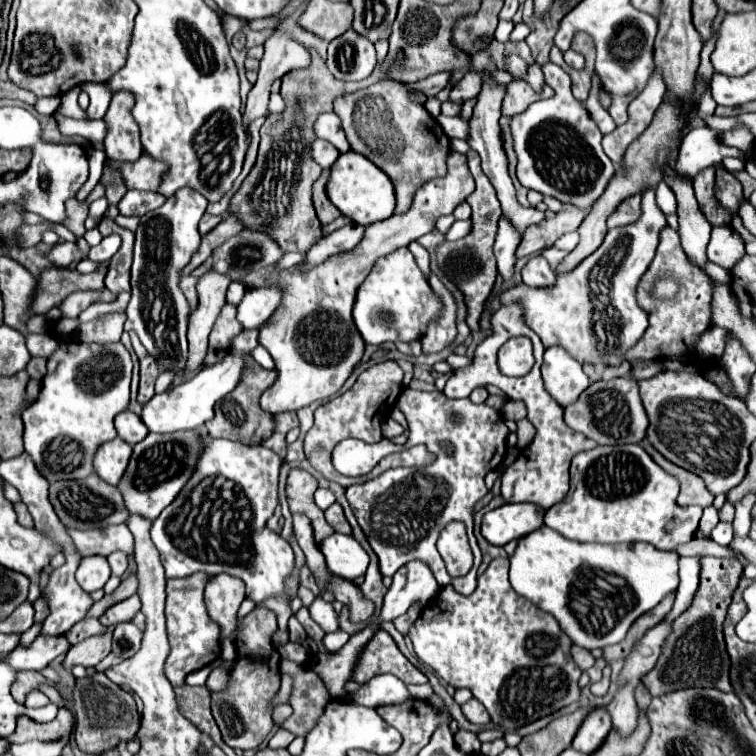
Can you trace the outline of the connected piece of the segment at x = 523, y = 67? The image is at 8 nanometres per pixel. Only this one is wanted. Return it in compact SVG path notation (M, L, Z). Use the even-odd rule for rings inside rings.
M510 53L510 55L504 57L504 71L510 73L516 81L522 79L528 73L528 67L530 65L520 55L516 55L516 53Z

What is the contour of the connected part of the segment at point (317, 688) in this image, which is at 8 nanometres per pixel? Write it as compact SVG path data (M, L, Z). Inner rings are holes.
M282 659L280 667L282 673L292 679L290 705L294 709L294 713L282 723L282 729L294 733L296 737L304 737L316 725L324 705L330 701L328 691L324 691L322 681L310 667L288 659Z

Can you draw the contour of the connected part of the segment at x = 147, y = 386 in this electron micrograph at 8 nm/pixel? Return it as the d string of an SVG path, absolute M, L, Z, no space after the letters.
M132 331L130 333L130 339L132 339L132 347L140 359L140 391L138 391L138 403L146 403L148 399L152 399L154 395L154 383L156 383L156 377L160 373L160 367L158 367L158 361L142 347L138 335Z

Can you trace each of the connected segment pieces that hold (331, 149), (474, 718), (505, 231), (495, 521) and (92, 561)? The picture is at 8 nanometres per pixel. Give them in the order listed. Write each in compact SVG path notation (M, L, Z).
M316 139L316 141L312 143L312 157L314 157L314 161L316 161L320 167L324 167L324 169L332 167L334 161L338 159L338 155L340 155L338 149L336 149L332 143L324 141L324 139Z
M470 699L468 703L464 703L464 705L462 705L462 711L464 711L464 715L468 717L468 721L472 721L472 723L488 723L488 721L490 721L488 711L486 711L484 705L480 705L480 701L476 701L476 699Z
M504 217L500 219L498 225L498 237L496 237L496 245L494 245L494 255L498 259L498 273L504 281L510 281L514 277L514 265L516 265L516 247L518 247L518 233L512 229L512 225L508 225L508 221L504 221Z
M506 503L482 519L482 535L492 545L506 545L544 525L544 509L534 503Z
M92 555L92 557L84 557L78 571L76 571L76 581L80 583L80 587L88 593L102 589L104 583L110 579L110 565L106 561L106 557L100 555Z

